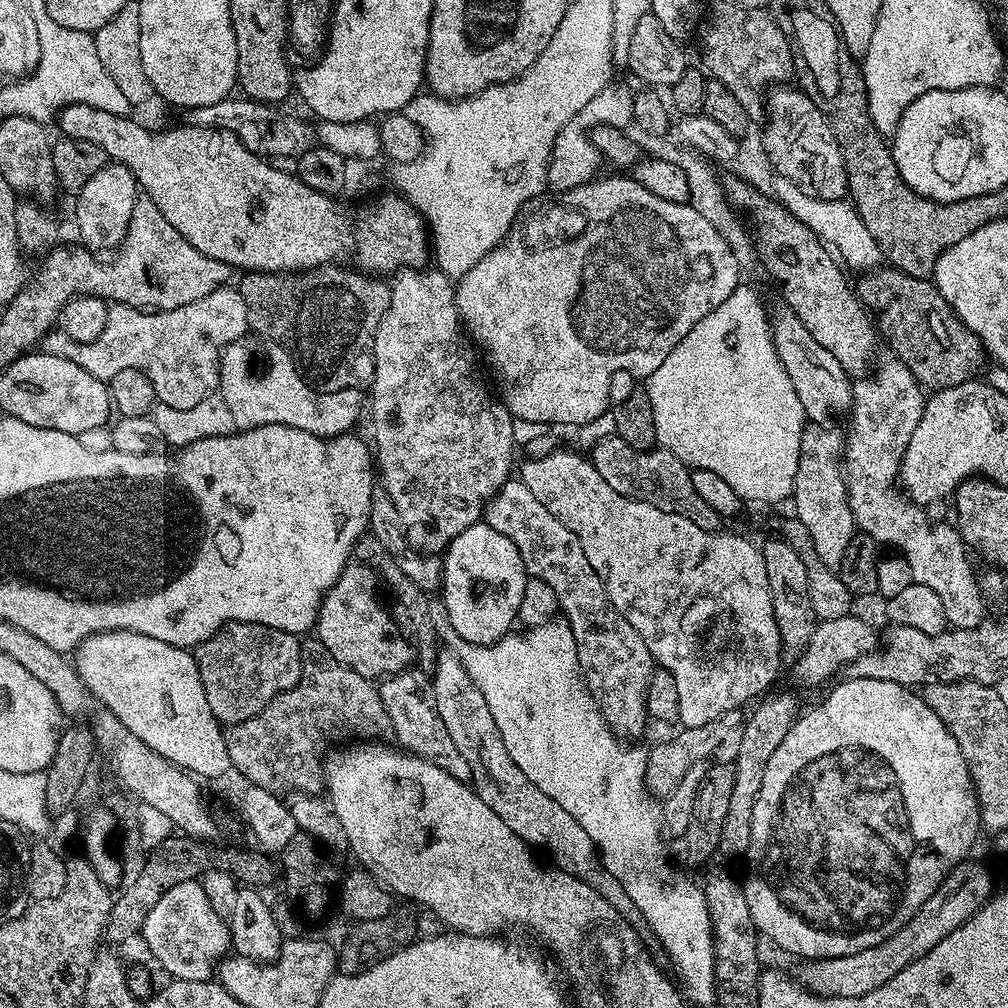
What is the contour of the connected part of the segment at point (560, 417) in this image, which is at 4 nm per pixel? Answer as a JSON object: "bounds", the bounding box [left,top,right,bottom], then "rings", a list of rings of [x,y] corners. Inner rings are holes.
{"bounds":[455,175,742,426],"rings":[[[612,175],[616,176],[608,176],[605,180],[593,178],[574,190],[541,194],[529,200],[516,215],[511,230],[504,235],[504,241],[486,253],[466,275],[459,277],[455,285],[456,308],[460,312],[463,327],[482,352],[484,347],[484,352],[500,379],[499,395],[502,403],[517,421],[579,426],[609,411],[608,395],[612,392],[612,375],[615,372],[629,372],[640,378],[654,374],[654,370],[666,362],[666,354],[670,354],[670,350],[682,342],[684,333],[694,330],[695,324],[702,322],[702,318],[714,310],[714,306],[722,306],[722,302],[726,302],[726,298],[730,298],[730,294],[741,283],[742,271],[723,235],[714,226],[710,226],[690,203],[666,201],[646,190],[631,175]]]}

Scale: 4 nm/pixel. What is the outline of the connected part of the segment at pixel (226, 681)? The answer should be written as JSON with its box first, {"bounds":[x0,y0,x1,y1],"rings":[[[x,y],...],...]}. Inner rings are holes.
{"bounds":[194,620,304,726],"rings":[[[235,620],[232,624],[223,624],[213,636],[206,638],[206,642],[202,642],[194,649],[194,655],[202,678],[202,686],[206,690],[206,702],[210,702],[214,718],[224,726],[246,722],[246,718],[257,716],[274,698],[278,698],[286,690],[295,688],[304,672],[301,637],[295,632],[274,630],[270,626],[254,622]]]}

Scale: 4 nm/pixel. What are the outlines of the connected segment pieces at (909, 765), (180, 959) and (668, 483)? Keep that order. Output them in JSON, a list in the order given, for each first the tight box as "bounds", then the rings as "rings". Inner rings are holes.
[{"bounds":[742,678,981,960],"rings":[[[844,678],[821,704],[814,705],[805,716],[804,713],[797,715],[786,738],[782,738],[770,762],[766,762],[762,790],[758,790],[758,798],[754,802],[754,822],[750,822],[750,846],[743,861],[742,883],[757,933],[765,941],[773,940],[782,951],[792,956],[800,956],[804,960],[825,960],[858,954],[858,950],[878,946],[890,938],[890,934],[902,930],[922,902],[938,890],[945,876],[969,859],[971,852],[968,851],[975,846],[976,835],[981,835],[980,804],[976,800],[976,785],[970,778],[966,758],[962,758],[962,750],[958,750],[958,742],[954,742],[954,734],[948,725],[934,714],[923,695],[916,693],[915,696],[912,692],[915,691],[911,687],[889,680]]]},{"bounds":[143,879,232,982],"rings":[[[199,879],[181,882],[159,898],[145,918],[143,938],[153,958],[169,972],[172,980],[202,982],[213,979],[220,961],[232,948],[228,921],[210,906],[210,898],[206,898],[206,890]]]},{"bounds":[590,435,722,532],"rings":[[[612,435],[602,438],[590,449],[590,459],[594,470],[602,474],[606,486],[618,490],[631,500],[646,502],[666,514],[682,514],[682,518],[690,518],[694,526],[707,532],[715,532],[721,527],[722,518],[694,490],[694,482],[687,464],[683,464],[670,450],[659,446],[639,452],[630,446],[621,436]]]}]

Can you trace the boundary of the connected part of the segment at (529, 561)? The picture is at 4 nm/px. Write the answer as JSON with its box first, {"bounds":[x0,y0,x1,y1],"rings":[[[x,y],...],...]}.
{"bounds":[482,478,654,742],"rings":[[[518,478],[508,479],[484,505],[482,520],[518,546],[524,571],[531,579],[546,582],[546,586],[554,590],[559,611],[574,634],[580,674],[608,729],[622,742],[639,741],[636,739],[650,725],[646,690],[650,686],[654,661],[646,642],[642,642],[642,634],[638,634],[610,602],[602,578],[598,578],[586,558],[586,550],[582,550],[582,542],[578,542]]]}

